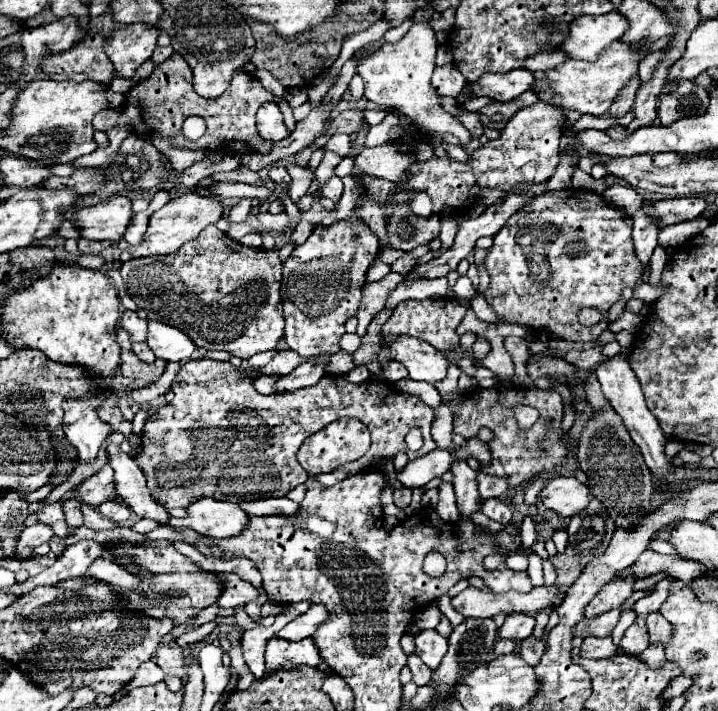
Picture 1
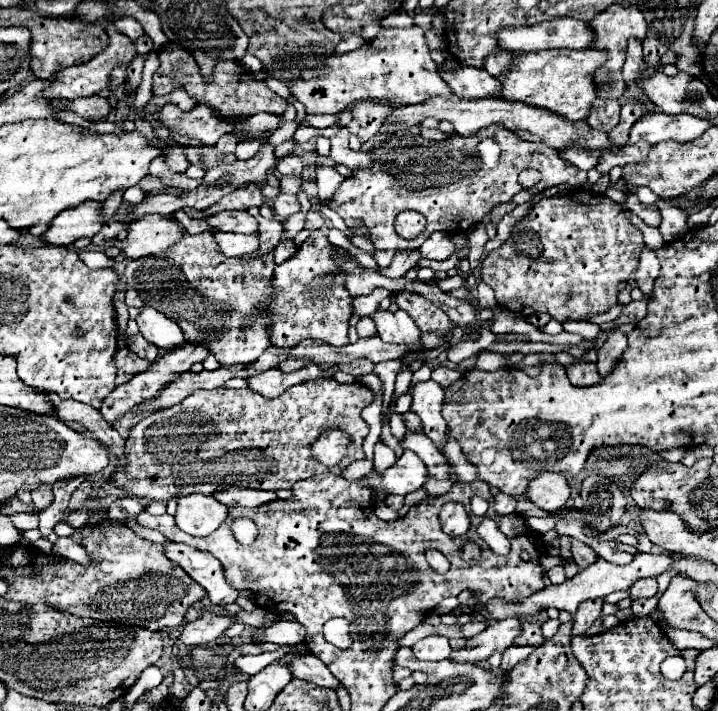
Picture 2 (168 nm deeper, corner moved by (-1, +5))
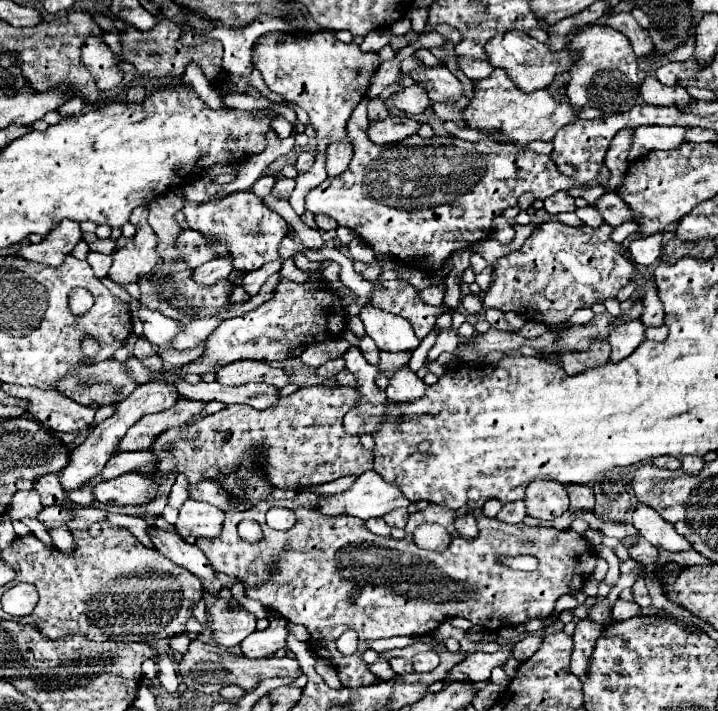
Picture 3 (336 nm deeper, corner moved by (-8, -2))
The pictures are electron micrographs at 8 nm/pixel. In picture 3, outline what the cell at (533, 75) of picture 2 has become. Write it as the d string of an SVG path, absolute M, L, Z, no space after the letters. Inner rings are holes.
M495 68L487 78L477 80L475 84L475 96L469 100L467 108L463 110L463 122L467 128L473 130L485 130L485 132L501 132L505 134L507 142L513 144L529 144L533 140L551 142L563 126L567 126L571 120L577 120L575 108L567 102L567 96L561 94L559 100L555 100L547 88L531 94L519 92L511 80L507 80L507 74L501 68Z

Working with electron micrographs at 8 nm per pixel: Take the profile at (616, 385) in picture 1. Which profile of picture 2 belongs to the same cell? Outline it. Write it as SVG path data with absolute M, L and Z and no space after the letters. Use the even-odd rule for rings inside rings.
M610 333L606 343L598 349L598 373L600 377L606 377L614 371L614 367L620 363L622 355L626 351L626 335L624 333Z

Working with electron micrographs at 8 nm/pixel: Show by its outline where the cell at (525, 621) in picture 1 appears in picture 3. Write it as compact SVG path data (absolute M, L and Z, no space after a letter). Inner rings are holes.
M501 646L493 654L485 652L473 652L463 662L459 662L449 674L455 680L467 680L467 682L483 682L489 680L491 670L497 666L503 666L507 658L511 656L511 650L507 646Z

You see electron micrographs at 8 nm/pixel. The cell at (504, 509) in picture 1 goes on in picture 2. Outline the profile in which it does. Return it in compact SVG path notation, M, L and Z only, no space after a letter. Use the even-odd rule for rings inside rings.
M498 493L494 497L494 509L498 515L510 515L514 513L514 507L516 507L516 499L510 497L510 495L504 495L504 493Z

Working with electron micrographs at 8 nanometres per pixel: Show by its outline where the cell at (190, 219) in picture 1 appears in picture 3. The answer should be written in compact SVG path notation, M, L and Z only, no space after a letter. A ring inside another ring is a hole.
M148 207L135 208L129 218L136 226L136 234L125 242L123 248L117 248L113 254L113 264L109 270L109 278L119 284L127 286L137 282L139 276L151 272L157 264L157 236L148 224Z

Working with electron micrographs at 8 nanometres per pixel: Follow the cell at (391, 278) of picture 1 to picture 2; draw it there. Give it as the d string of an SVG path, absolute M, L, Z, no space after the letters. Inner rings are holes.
M362 317L356 325L356 331L358 331L358 337L372 337L376 335L376 325L374 325L374 319L372 317Z

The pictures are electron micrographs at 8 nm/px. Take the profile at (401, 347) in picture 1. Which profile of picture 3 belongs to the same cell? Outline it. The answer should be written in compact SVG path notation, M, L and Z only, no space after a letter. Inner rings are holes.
M369 302L363 304L359 318L365 326L367 336L371 336L375 340L375 344L385 352L415 350L419 346L419 338L415 336L409 320L383 312L383 310L371 306Z

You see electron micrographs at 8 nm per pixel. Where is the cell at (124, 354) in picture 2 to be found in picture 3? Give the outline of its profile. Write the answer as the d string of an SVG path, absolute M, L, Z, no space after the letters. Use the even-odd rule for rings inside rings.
M117 360L81 366L77 372L67 374L55 384L57 392L85 406L123 402L135 388L135 382L127 376L125 364L119 364Z

